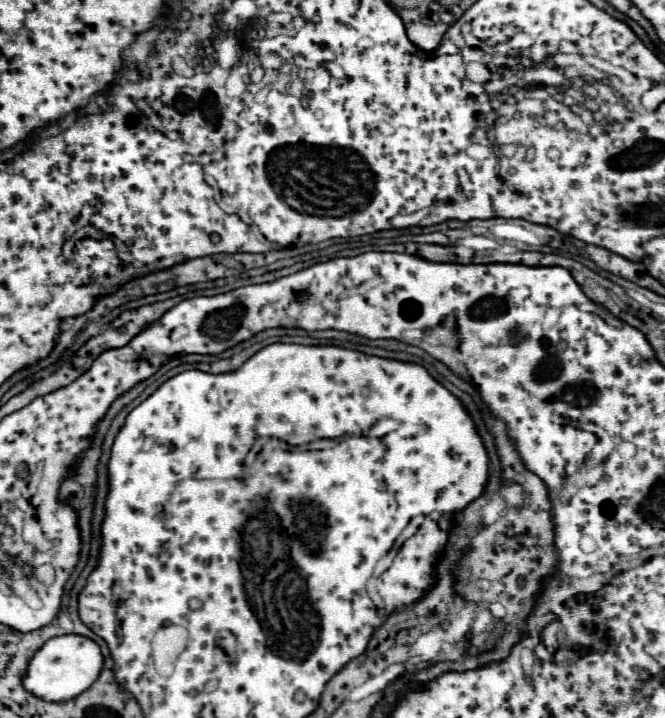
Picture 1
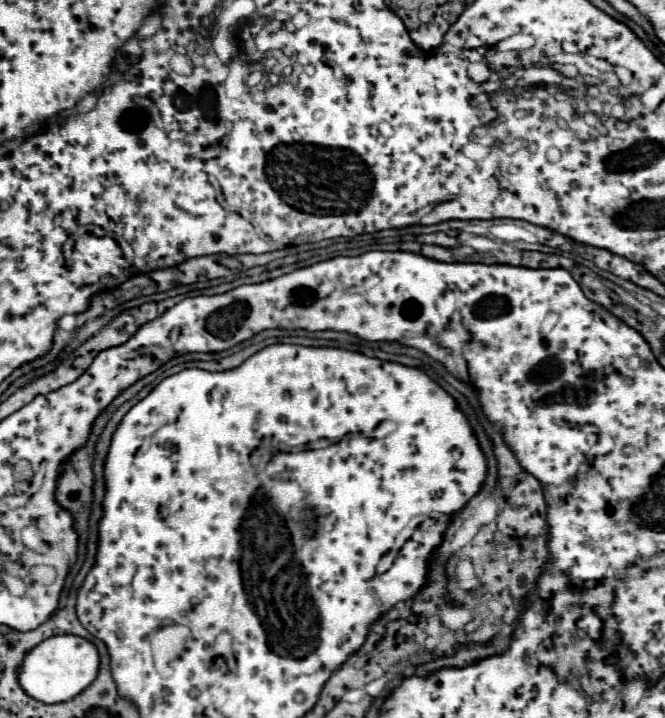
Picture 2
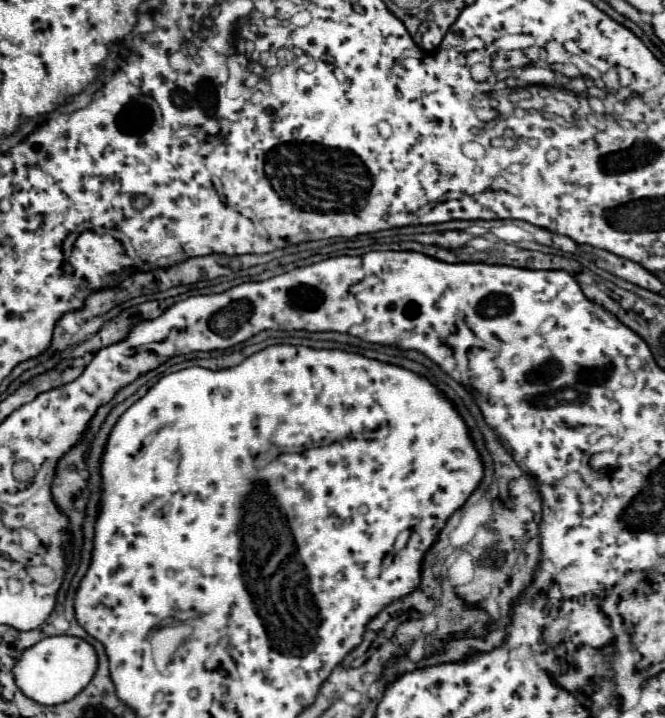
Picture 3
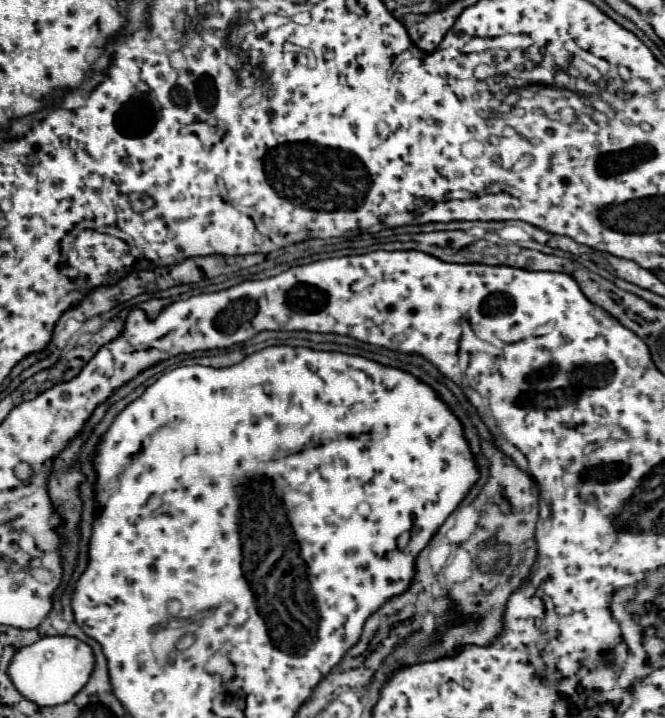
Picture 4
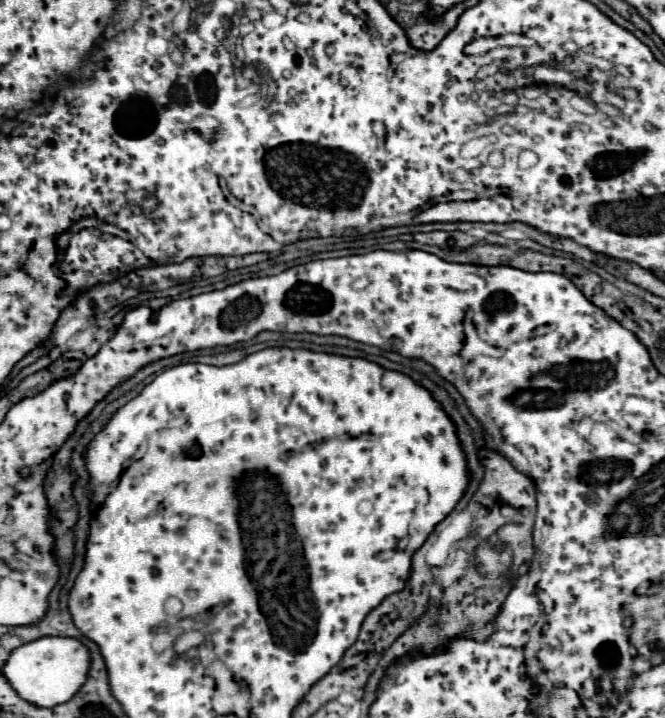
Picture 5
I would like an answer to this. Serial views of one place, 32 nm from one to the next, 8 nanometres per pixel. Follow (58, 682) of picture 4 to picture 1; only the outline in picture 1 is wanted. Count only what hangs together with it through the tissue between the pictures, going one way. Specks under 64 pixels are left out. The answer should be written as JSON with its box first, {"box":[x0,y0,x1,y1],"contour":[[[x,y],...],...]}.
{"box":[24,634,102,702],"contour":[[[66,634],[44,642],[28,660],[28,672],[24,674],[24,688],[34,696],[48,702],[66,702],[88,690],[102,670],[102,654],[96,642],[84,636]]]}

